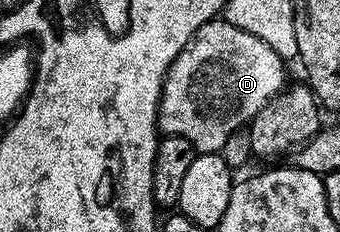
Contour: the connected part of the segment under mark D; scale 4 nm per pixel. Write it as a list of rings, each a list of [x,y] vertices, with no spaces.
[[[216,19],[205,23],[195,32],[195,40],[190,41],[177,55],[177,59],[167,69],[167,78],[163,80],[163,94],[159,100],[159,131],[163,135],[181,135],[193,143],[199,153],[218,153],[226,150],[227,140],[246,126],[279,93],[283,92],[288,80],[284,58],[261,43],[257,35],[233,27],[226,19]]]

